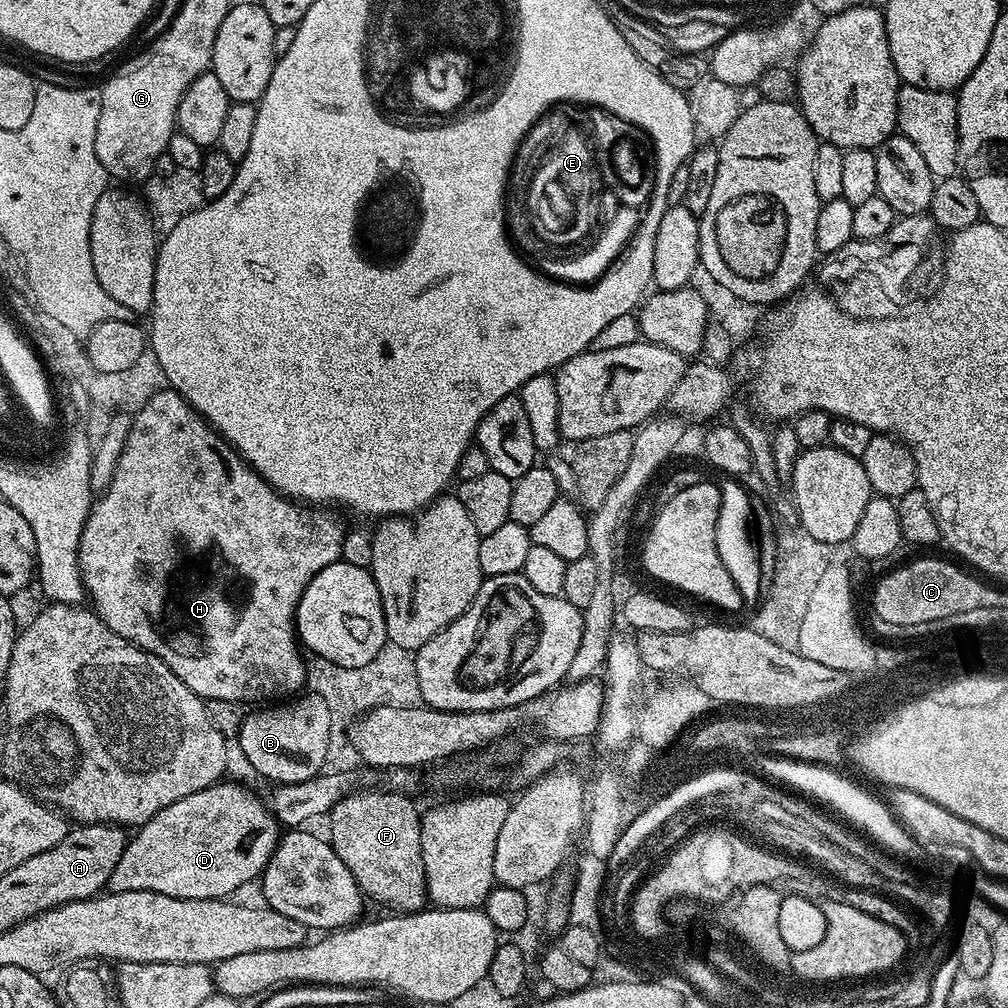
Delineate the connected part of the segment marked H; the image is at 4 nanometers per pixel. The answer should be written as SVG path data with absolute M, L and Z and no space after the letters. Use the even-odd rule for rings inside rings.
M161 390L152 393L152 396L145 399L140 405L140 413L132 416L132 428L129 430L129 436L126 438L124 449L118 458L117 468L113 472L112 481L109 482L108 488L99 493L98 499L93 503L92 510L88 514L88 536L82 536L84 539L84 568L88 568L88 583L84 585L85 593L90 597L91 607L97 616L103 620L104 625L110 630L114 630L114 634L118 634L122 638L126 638L132 644L136 644L144 652L153 652L162 662L166 662L166 666L170 666L170 670L174 670L174 674L178 674L178 678L182 678L182 682L186 682L186 686L201 700L211 702L213 700L235 700L241 705L252 704L248 706L256 706L261 702L280 702L285 698L292 698L297 695L305 687L305 657L300 657L302 653L301 645L298 643L296 635L296 611L298 610L298 602L302 598L302 594L306 590L306 586L314 578L314 574L318 574L322 570L326 570L326 566L335 564L341 559L344 550L344 541L346 539L345 529L340 529L340 524L331 516L328 510L313 510L311 507L305 506L303 503L288 499L281 492L277 492L275 488L269 486L267 482L260 477L260 473L255 472L241 458L240 453L208 423L204 417L199 416L194 410L194 406L190 406L190 402L186 402L186 398L182 398L171 390ZM108 528L136 528L136 532L132 532L132 548L136 548L136 552L132 552L132 560L152 560L152 564L120 564L120 560L124 560L124 548L128 548L128 536L124 536L124 532L108 532ZM120 572L124 572L124 576L132 576L132 580L120 580Z

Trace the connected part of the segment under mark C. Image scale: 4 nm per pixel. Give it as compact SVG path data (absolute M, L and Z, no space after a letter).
M912 560L886 573L872 592L872 608L877 618L899 630L902 626L918 626L922 622L950 618L950 614L966 614L966 610L982 610L980 604L1004 604L1003 587L993 586L967 567L956 564L948 560Z

